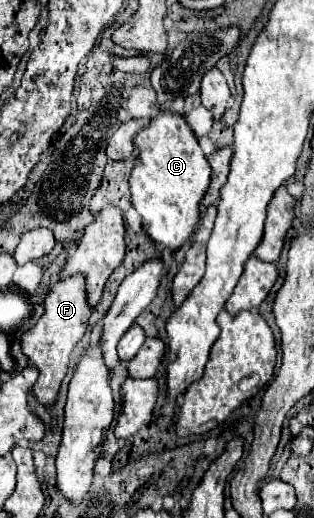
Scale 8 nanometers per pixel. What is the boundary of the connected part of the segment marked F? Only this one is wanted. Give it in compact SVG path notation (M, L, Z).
M71 275L67 279L59 279L59 281L51 283L43 307L45 307L45 311L43 311L41 319L37 321L37 325L21 335L21 349L23 349L23 355L29 361L33 361L33 365L39 369L39 379L33 385L35 397L41 403L51 405L59 393L59 387L61 387L67 371L69 371L71 351L85 335L87 325L89 325L89 317L93 311L93 307L87 303L85 277Z

